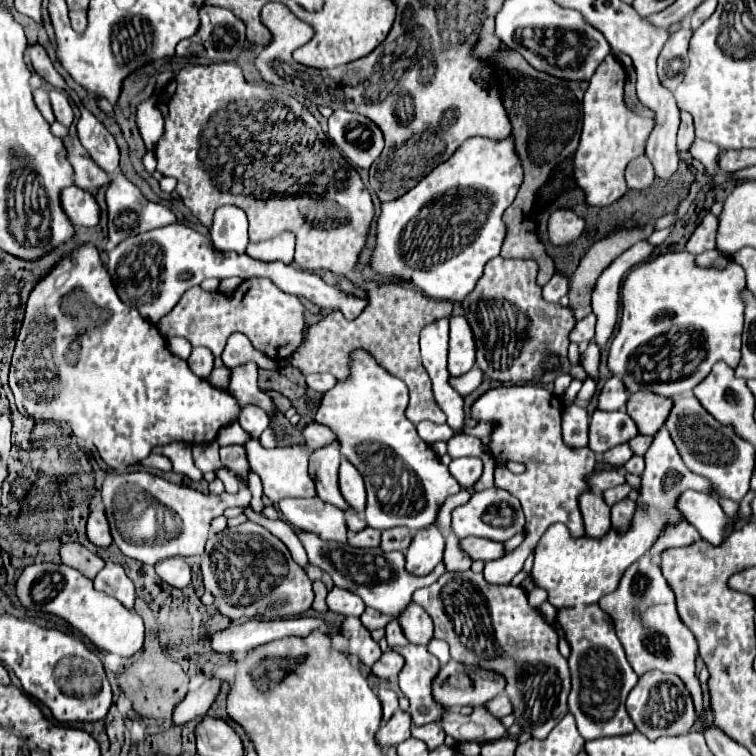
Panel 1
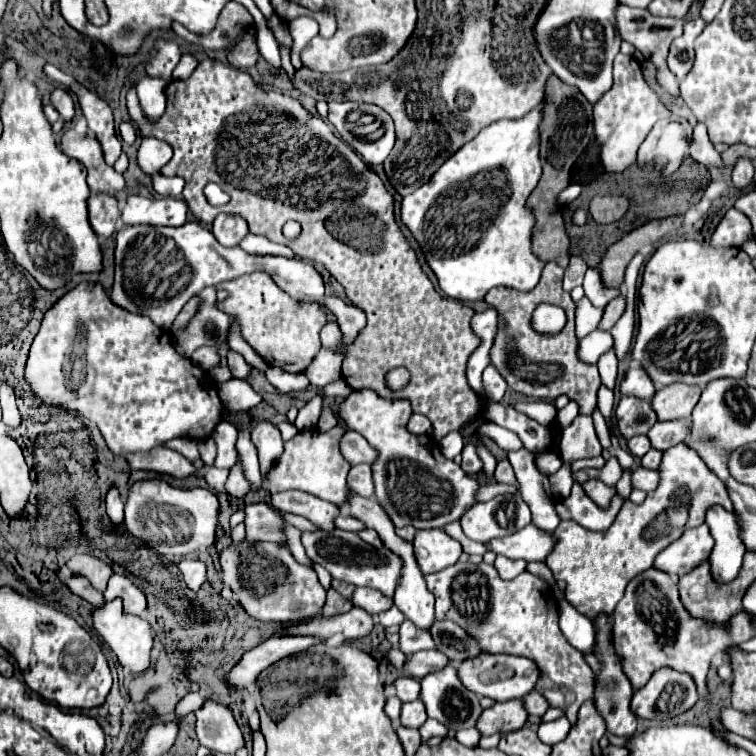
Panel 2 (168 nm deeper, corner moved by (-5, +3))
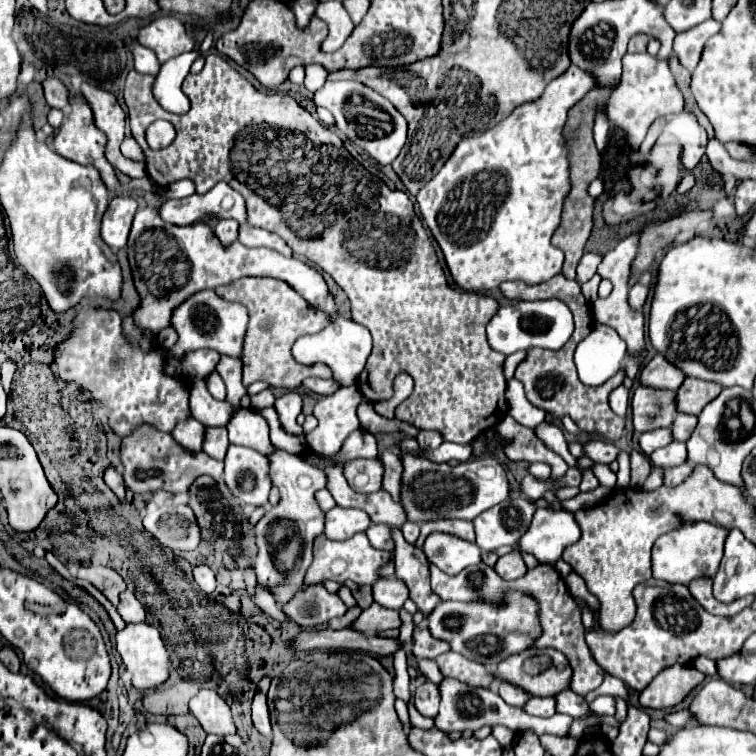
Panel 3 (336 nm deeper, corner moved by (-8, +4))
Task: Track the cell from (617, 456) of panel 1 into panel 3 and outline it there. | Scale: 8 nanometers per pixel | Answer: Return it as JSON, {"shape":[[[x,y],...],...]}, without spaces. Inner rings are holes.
{"shape":[[[660,428],[660,430],[654,430],[654,432],[644,432],[644,434],[640,434],[640,440],[638,440],[640,450],[646,456],[650,456],[654,450],[658,450],[658,448],[670,444],[670,442],[672,442],[672,436],[670,436],[668,428]]]}

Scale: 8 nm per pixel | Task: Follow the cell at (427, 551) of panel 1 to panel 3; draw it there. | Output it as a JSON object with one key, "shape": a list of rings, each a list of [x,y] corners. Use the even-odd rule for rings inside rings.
{"shape":[[[432,532],[424,540],[424,554],[430,564],[438,566],[446,574],[458,574],[466,566],[478,564],[482,560],[480,548],[476,544],[442,532]]]}

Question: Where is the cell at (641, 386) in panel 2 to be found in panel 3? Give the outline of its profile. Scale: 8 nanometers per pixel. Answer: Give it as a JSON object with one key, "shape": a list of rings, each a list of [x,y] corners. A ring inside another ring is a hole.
{"shape":[[[656,354],[648,364],[642,366],[638,382],[658,390],[678,390],[680,382],[684,382],[684,374],[680,374],[680,370],[676,370],[676,366],[672,366],[666,358]]]}

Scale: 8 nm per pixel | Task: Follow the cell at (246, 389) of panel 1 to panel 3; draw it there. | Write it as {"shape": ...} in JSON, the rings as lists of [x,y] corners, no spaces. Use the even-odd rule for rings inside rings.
{"shape":[[[202,290],[200,294],[188,298],[188,302],[182,302],[176,308],[176,314],[172,314],[172,326],[178,330],[178,340],[170,348],[172,356],[174,352],[184,358],[188,350],[200,350],[200,348],[212,348],[220,354],[242,358],[242,342],[244,332],[248,324],[248,312],[240,302],[228,302],[216,296],[214,290]]]}

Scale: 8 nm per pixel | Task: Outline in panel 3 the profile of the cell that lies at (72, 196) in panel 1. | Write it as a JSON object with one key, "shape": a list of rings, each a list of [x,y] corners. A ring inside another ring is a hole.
{"shape":[[[114,196],[102,216],[102,240],[118,252],[126,246],[128,230],[136,212],[136,200],[132,196]]]}

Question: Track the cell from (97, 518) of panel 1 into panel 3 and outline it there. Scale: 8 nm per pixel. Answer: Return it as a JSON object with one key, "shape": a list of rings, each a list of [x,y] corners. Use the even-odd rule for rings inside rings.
{"shape":[[[108,468],[106,474],[104,474],[104,482],[106,486],[116,494],[116,498],[124,500],[124,494],[126,494],[126,486],[124,486],[124,480],[122,480],[122,474],[116,470],[116,468]]]}

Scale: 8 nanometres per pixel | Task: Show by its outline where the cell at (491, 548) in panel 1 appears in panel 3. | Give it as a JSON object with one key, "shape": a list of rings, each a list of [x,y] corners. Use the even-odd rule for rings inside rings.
{"shape":[[[540,508],[526,534],[520,538],[518,550],[522,554],[532,554],[540,564],[554,566],[562,550],[580,538],[580,528],[576,526],[572,512],[568,510],[548,510]]]}

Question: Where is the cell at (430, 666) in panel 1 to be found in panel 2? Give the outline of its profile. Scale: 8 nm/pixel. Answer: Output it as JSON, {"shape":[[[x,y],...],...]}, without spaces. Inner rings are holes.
{"shape":[[[451,665],[445,667],[443,671],[429,673],[427,677],[421,679],[421,701],[427,707],[427,715],[437,719],[439,723],[443,723],[451,733],[459,731],[459,729],[475,727],[477,719],[481,717],[481,711],[483,711],[483,707],[479,705],[479,697],[473,695],[473,691],[467,693],[461,679],[457,679],[457,671]]]}

